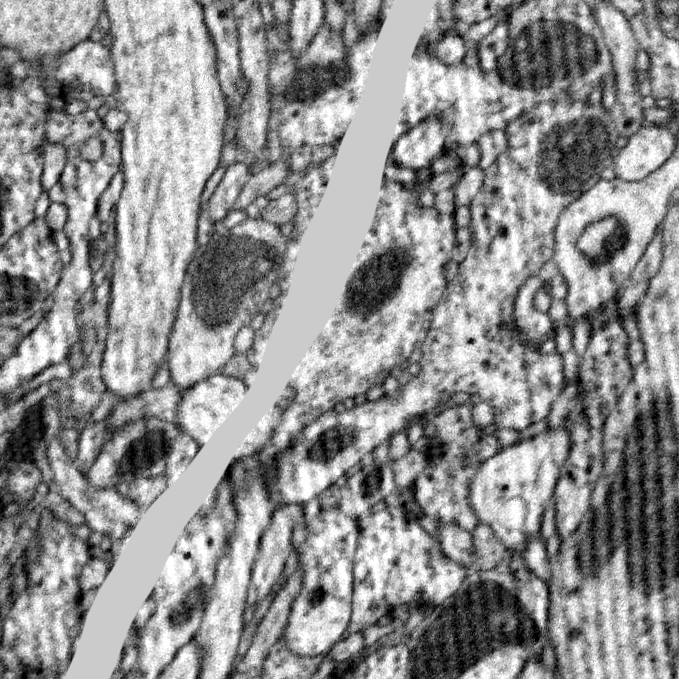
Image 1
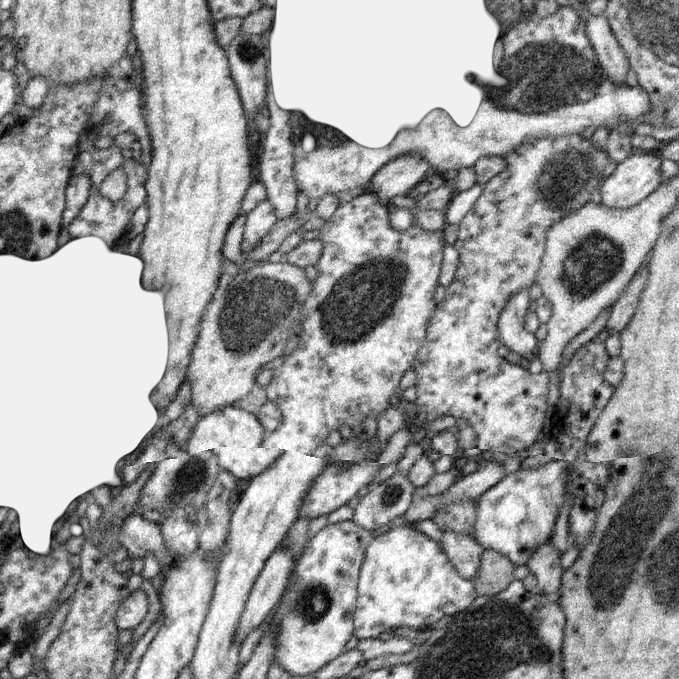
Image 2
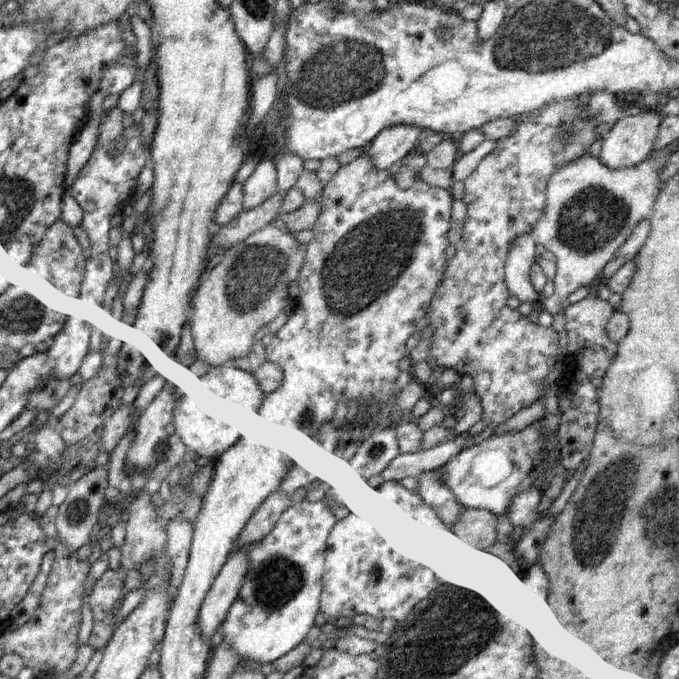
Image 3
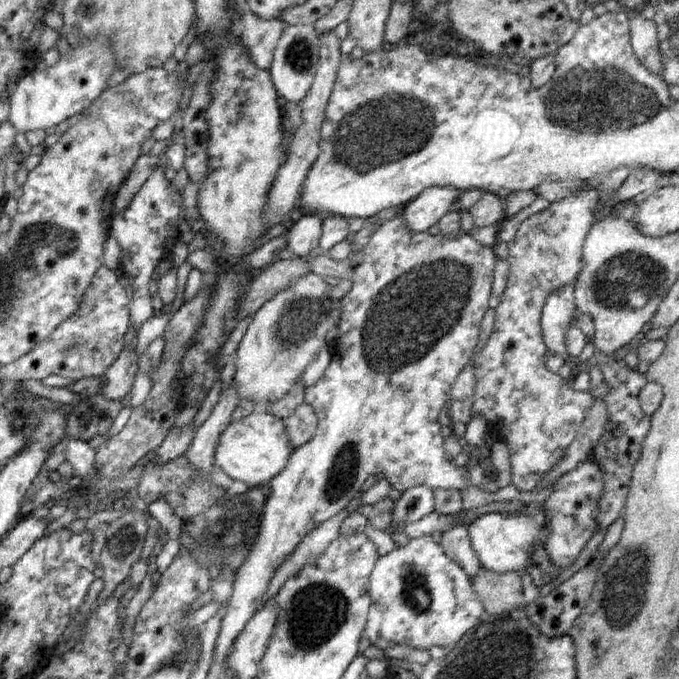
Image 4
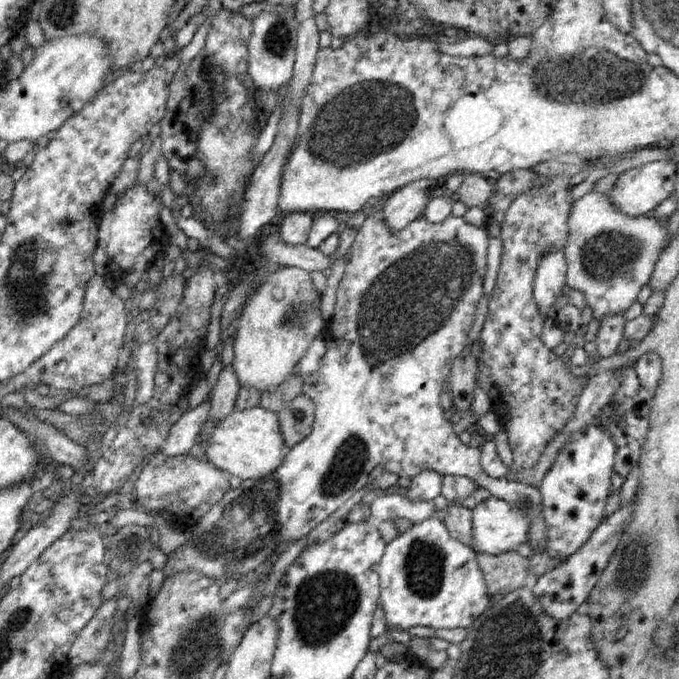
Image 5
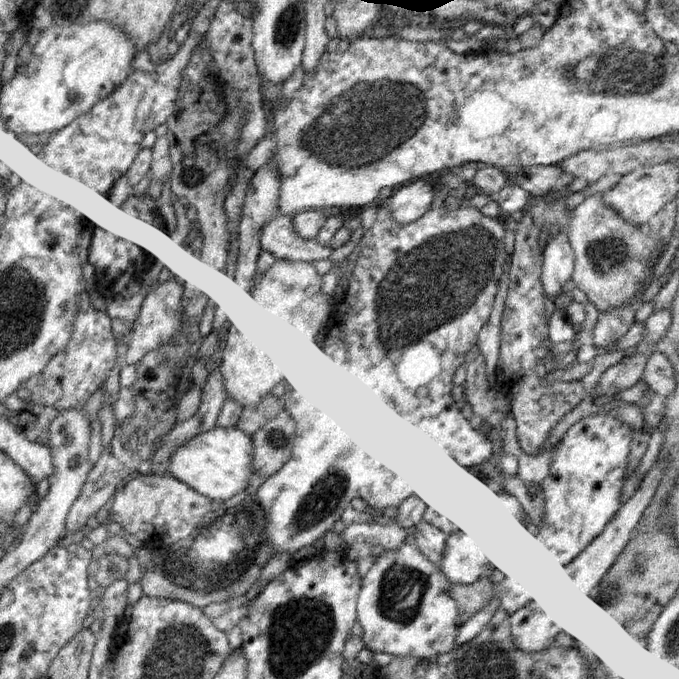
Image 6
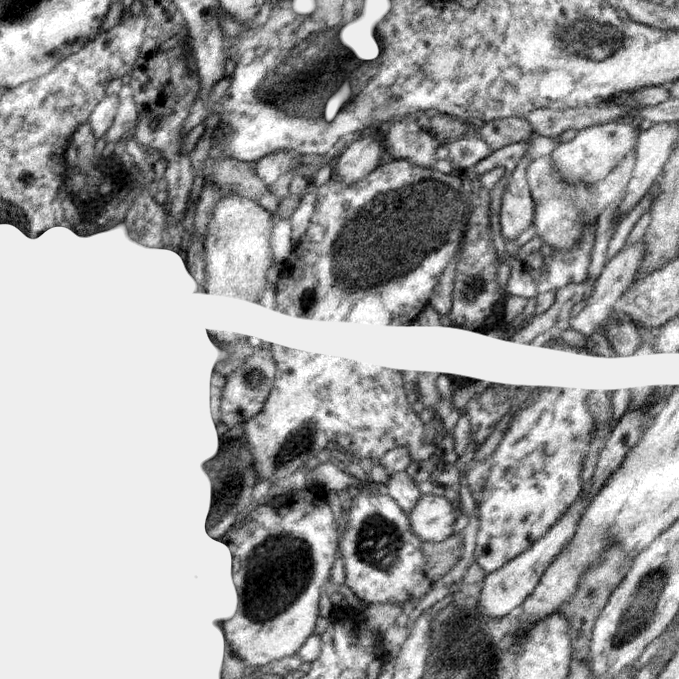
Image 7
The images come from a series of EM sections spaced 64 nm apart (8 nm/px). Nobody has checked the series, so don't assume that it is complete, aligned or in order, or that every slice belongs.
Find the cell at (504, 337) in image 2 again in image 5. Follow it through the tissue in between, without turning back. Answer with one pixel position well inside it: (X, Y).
(552, 272)

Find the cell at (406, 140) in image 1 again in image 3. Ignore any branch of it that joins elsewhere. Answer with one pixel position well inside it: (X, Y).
(392, 145)

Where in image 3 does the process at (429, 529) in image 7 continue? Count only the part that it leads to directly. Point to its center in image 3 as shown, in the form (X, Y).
(489, 476)

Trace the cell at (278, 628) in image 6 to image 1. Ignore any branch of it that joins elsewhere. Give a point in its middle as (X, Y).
(321, 615)

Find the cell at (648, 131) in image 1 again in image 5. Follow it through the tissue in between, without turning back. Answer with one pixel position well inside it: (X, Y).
(638, 191)

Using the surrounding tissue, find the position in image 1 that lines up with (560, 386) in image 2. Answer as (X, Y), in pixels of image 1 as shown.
(577, 364)

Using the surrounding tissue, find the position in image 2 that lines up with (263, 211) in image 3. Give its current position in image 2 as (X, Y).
(264, 245)

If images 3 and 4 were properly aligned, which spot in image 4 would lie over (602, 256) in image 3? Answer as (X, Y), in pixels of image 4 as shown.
(641, 320)

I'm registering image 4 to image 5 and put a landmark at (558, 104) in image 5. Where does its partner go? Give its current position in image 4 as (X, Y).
(578, 127)

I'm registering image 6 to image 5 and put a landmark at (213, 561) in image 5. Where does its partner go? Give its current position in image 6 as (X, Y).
(192, 584)

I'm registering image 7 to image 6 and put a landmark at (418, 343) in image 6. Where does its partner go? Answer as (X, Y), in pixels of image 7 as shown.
(368, 300)

